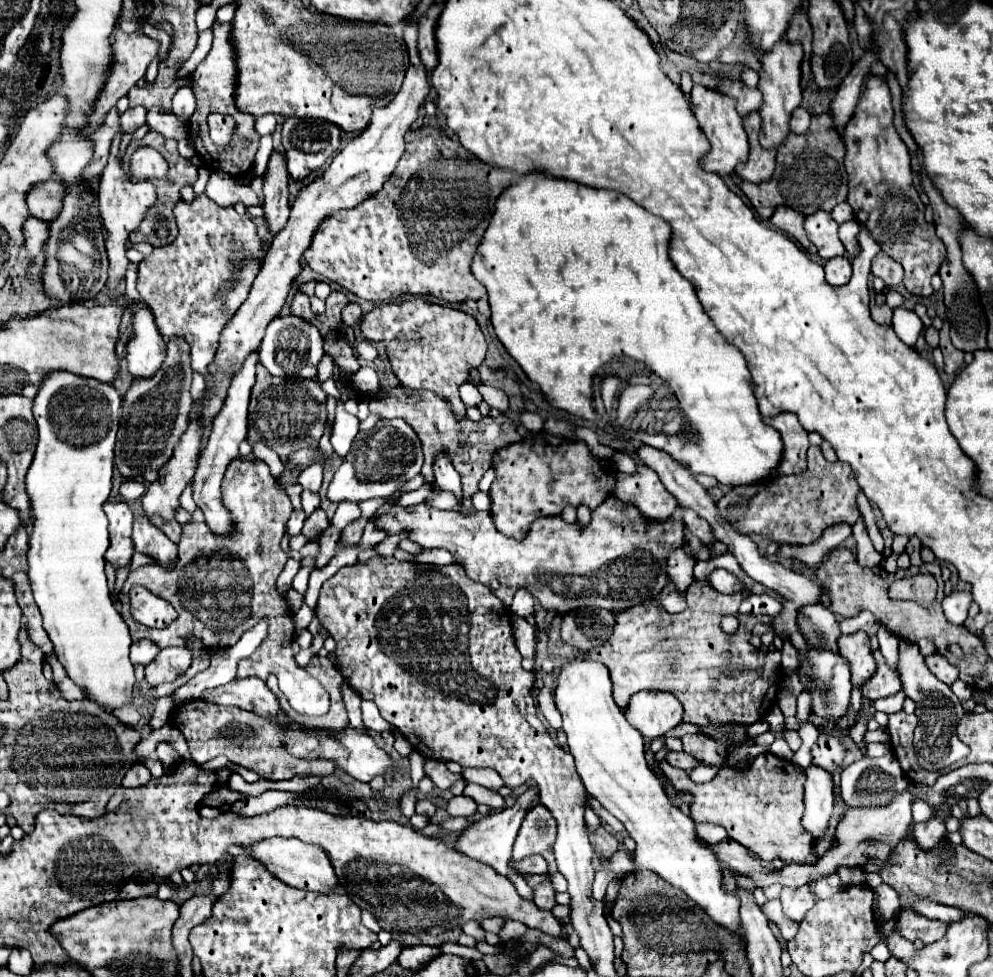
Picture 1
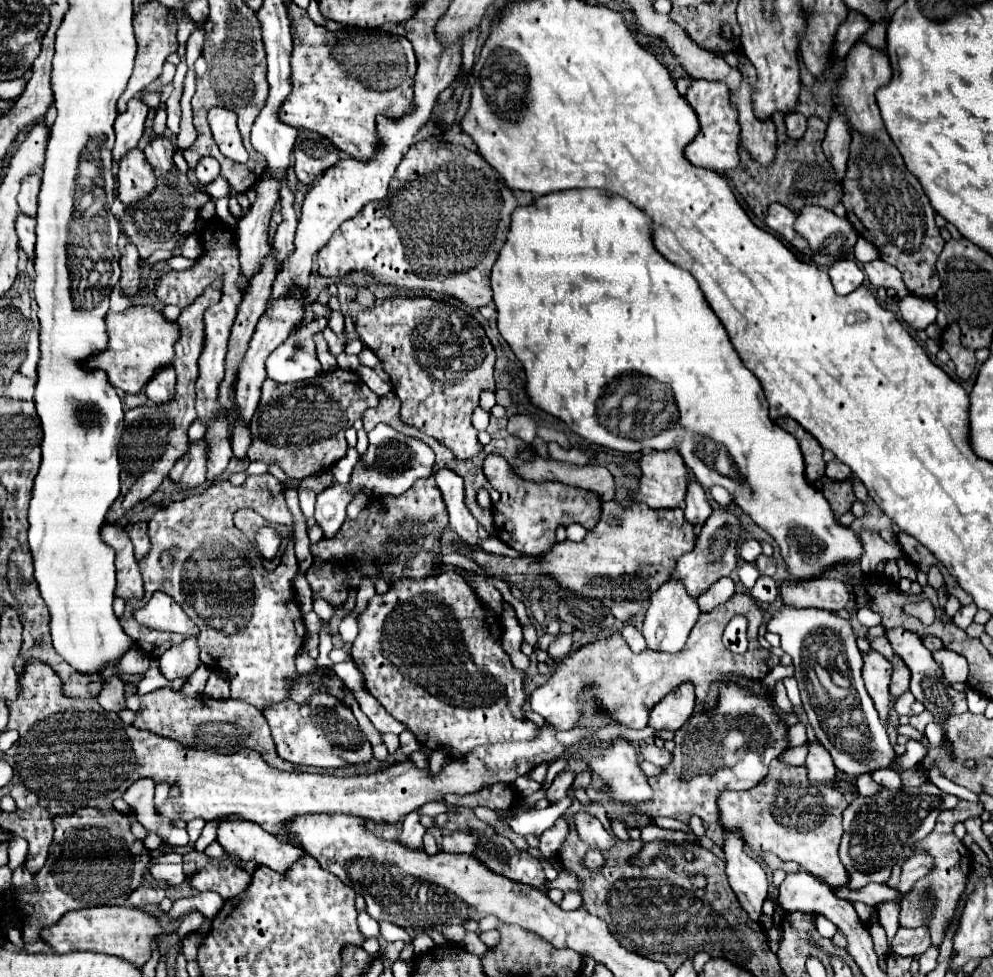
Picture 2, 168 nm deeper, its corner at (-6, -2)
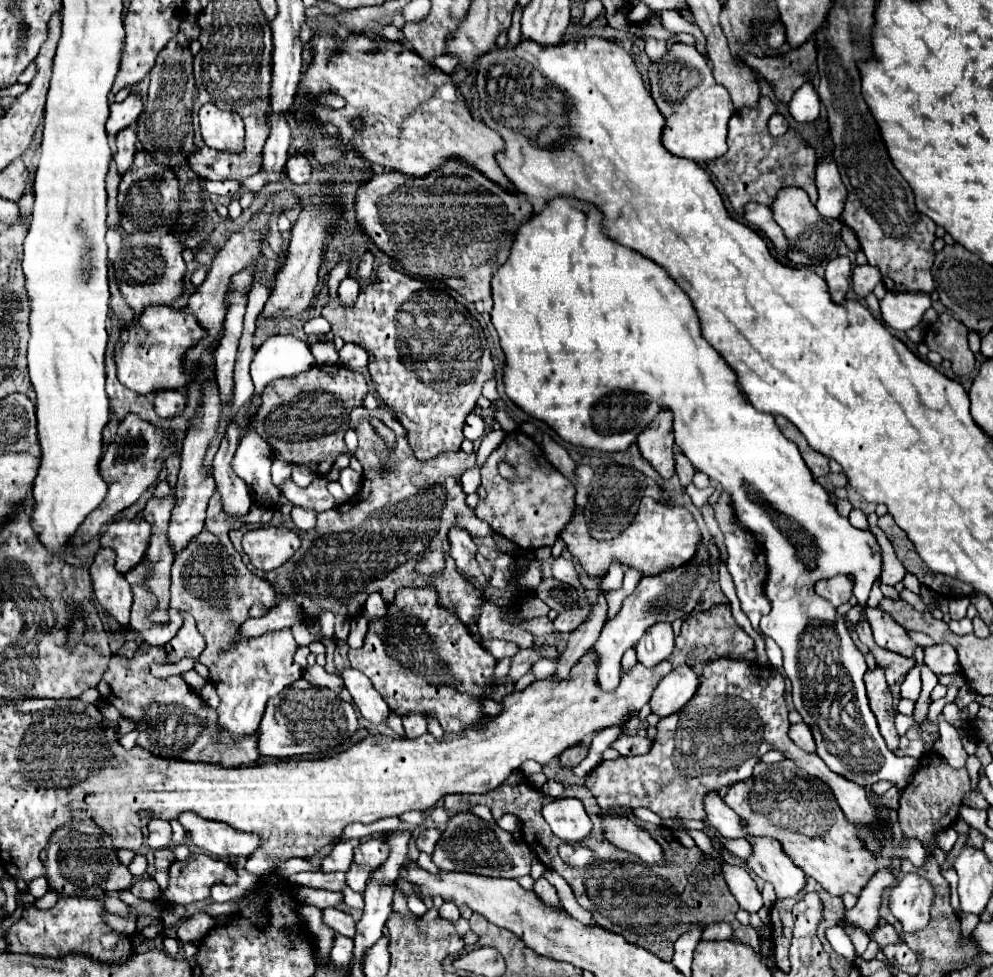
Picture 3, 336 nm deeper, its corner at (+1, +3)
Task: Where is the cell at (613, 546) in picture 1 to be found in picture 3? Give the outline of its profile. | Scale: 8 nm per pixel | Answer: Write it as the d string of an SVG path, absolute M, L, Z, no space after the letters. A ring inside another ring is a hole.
M644 498L632 524L622 532L622 536L618 536L614 540L594 540L590 536L584 512L580 508L574 514L574 520L562 530L562 538L564 538L570 554L582 566L584 574L590 578L600 578L608 572L608 568L614 562L618 562L620 566L626 566L626 568L634 568L642 576L654 576L668 568L682 566L694 556L696 544L702 538L702 534L698 530L696 520L692 518L692 514L686 508L664 504L654 498Z

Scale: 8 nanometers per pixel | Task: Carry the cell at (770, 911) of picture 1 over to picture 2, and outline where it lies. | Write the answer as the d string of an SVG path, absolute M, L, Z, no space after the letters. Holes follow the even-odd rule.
M817 917L817 921L815 921L815 927L817 927L817 931L819 931L819 935L823 935L823 937L827 937L827 939L831 939L835 933L837 933L837 927L829 921L829 919L825 919L825 917Z

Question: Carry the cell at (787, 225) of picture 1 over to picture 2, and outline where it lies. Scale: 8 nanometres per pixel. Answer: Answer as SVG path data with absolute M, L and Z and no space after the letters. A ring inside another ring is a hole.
M773 203L773 205L769 205L769 211L767 211L767 217L765 217L765 223L767 223L767 227L773 229L775 233L783 235L783 237L785 237L785 239L787 239L787 241L789 241L799 253L811 257L813 251L809 249L809 243L793 231L795 217L797 217L797 215L795 215L791 209L783 207L781 203Z

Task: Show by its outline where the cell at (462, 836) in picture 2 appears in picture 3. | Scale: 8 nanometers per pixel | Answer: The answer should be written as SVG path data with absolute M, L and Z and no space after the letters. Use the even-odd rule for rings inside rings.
M430 828L430 830L424 830L424 832L416 838L416 846L418 846L418 850L432 854L440 838L442 838L442 830L438 830L438 828Z

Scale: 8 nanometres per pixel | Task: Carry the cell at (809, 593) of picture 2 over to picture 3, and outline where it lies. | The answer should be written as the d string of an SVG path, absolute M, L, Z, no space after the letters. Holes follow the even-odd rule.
M834 576L828 580L818 580L814 586L816 594L826 598L832 606L840 606L844 602L850 600L852 596L852 582L848 580L848 576Z

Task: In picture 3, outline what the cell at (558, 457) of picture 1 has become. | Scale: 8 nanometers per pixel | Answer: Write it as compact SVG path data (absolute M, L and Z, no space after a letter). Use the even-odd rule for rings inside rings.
M516 430L506 434L504 442L488 456L482 466L482 484L478 488L480 502L474 508L476 516L486 520L496 534L510 540L514 546L534 552L542 546L554 546L560 530L572 522L576 502L574 502L574 486L562 476L544 456L542 448L524 432ZM508 460L518 476L506 480L498 474L498 462Z

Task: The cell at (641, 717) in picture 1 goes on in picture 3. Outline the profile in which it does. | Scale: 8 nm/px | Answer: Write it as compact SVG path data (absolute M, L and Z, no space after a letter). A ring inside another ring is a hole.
M678 666L658 682L648 704L656 716L664 718L678 712L694 696L696 688L698 674L690 666Z

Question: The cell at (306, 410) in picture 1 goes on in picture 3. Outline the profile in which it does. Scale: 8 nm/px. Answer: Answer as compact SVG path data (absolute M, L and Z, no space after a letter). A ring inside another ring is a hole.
M312 366L310 370L294 376L294 378L278 378L274 382L270 382L264 392L260 394L260 406L258 412L254 414L254 430L276 450L280 460L286 460L290 464L306 464L312 468L320 468L322 472L314 472L324 476L338 454L348 452L346 444L344 444L344 434L350 428L350 412L354 406L360 406L364 396L368 394L368 384L366 378L360 372L348 370L344 366Z

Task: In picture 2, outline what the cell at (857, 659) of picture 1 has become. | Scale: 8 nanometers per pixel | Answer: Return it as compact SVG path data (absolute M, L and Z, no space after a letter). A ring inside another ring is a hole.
M869 651L863 655L863 681L867 687L867 693L871 695L875 709L879 711L881 719L889 719L889 681L891 681L891 665L885 657L881 657L877 651Z

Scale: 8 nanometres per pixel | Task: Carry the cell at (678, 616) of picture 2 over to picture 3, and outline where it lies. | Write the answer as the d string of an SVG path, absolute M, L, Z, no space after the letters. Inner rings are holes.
M658 622L652 624L642 640L636 644L636 654L638 654L638 662L644 666L654 666L662 660L666 660L674 650L674 630L672 624L668 622ZM652 656L652 662L648 662L648 658Z

